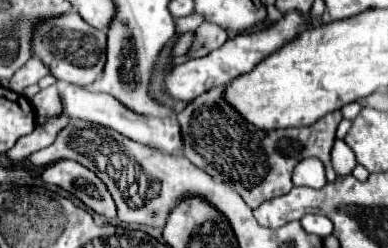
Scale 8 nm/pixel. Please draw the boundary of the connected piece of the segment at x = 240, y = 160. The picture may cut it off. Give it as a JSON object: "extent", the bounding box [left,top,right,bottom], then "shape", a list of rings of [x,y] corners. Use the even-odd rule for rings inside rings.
{"extent":[177,86,341,208],"shape":[[[219,86],[189,102],[187,108],[177,114],[177,120],[183,134],[183,156],[211,178],[231,184],[231,188],[235,188],[251,208],[287,194],[293,188],[291,172],[303,158],[317,156],[325,164],[327,180],[335,182],[337,178],[331,164],[331,148],[335,142],[335,130],[341,122],[339,110],[323,116],[319,120],[319,130],[317,124],[311,124],[265,132],[243,120],[243,116],[227,104],[225,86]]]}

